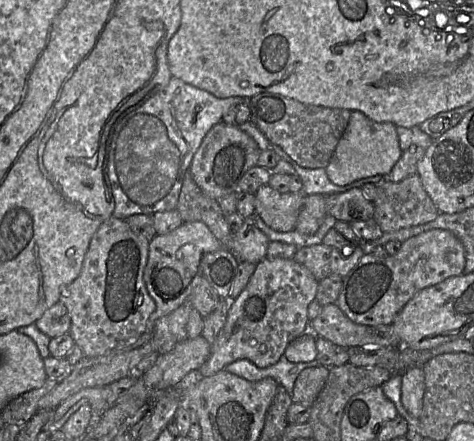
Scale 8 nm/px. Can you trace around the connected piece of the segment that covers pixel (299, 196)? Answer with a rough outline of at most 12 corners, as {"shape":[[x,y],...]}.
{"shape":[[268,184],[254,195],[255,213],[279,232],[294,230],[307,195]]}

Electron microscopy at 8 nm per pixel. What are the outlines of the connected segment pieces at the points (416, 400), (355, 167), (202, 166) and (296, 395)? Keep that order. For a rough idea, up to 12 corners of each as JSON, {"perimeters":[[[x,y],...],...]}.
{"perimeters":[[[422,365],[402,374],[401,401],[420,418],[425,393]],[[351,111],[325,170],[344,186],[387,175],[402,150],[394,124]],[[215,124],[189,172],[219,200],[237,192],[261,150],[236,124]],[[329,368],[302,370],[291,401],[310,407],[323,388]]]}

